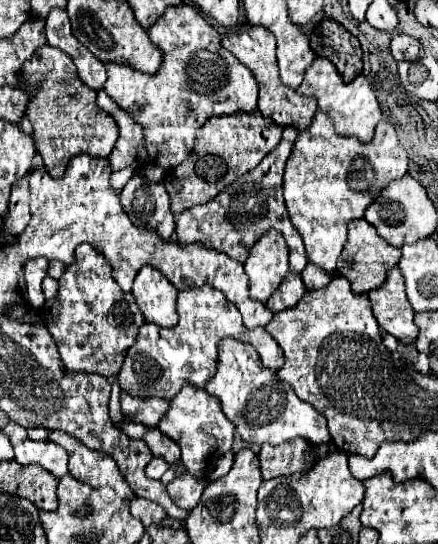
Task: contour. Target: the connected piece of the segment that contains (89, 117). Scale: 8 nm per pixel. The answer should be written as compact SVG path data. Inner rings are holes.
M45 44L21 68L19 82L21 90L29 96L25 114L33 124L35 150L41 154L51 176L61 176L71 156L109 156L119 134L117 124L95 104L97 92L79 80L71 56L65 56L59 48Z

